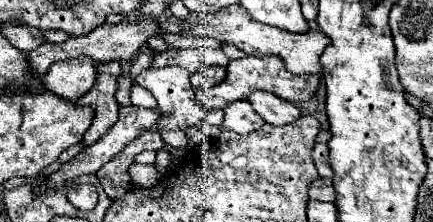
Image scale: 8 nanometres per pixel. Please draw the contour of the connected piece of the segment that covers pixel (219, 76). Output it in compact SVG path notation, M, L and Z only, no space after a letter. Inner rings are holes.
M208 65L204 69L200 69L198 73L194 73L190 77L190 83L192 87L202 87L202 89L208 89L208 87L214 87L218 85L226 75L226 67L220 67L220 65Z

